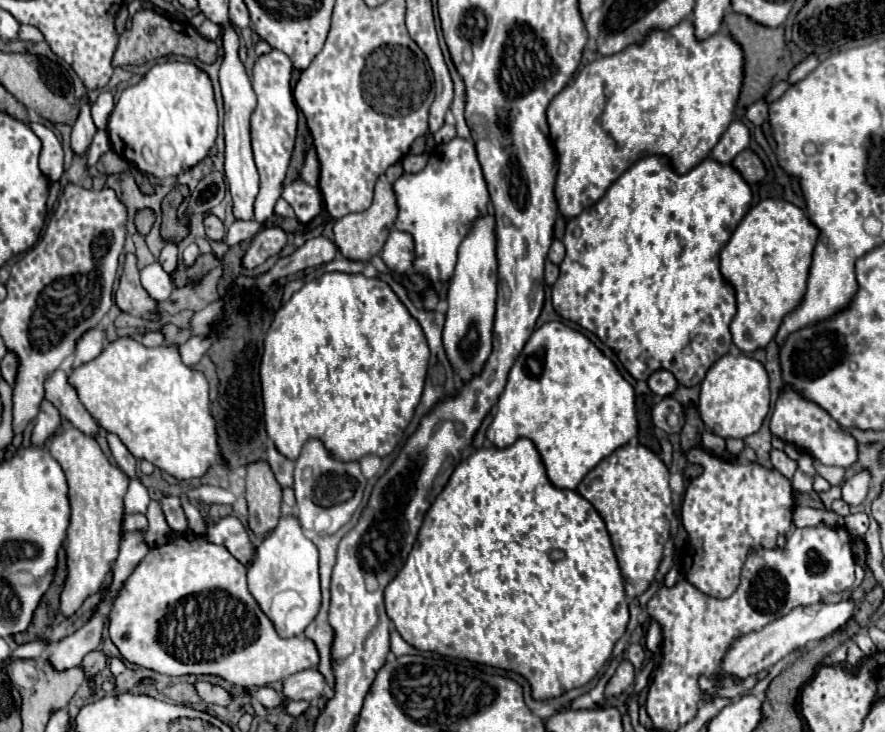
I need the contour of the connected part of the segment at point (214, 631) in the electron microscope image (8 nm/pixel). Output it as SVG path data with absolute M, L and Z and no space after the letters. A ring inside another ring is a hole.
M186 535L150 549L114 599L108 631L120 655L156 673L172 677L220 675L242 687L264 687L298 671L318 667L320 655L310 639L280 639L272 621L248 591L246 567L226 547L214 545L200 535ZM186 597L194 597L200 613L190 641L184 643L182 637L174 637L170 643L162 643L160 621Z

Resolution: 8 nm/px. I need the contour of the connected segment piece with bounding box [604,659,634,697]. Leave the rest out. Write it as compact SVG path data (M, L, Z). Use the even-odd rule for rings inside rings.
M624 659L624 661L618 665L616 673L612 675L612 679L608 681L604 693L606 693L606 697L620 695L620 693L624 693L632 683L634 683L634 667L632 667L630 661Z

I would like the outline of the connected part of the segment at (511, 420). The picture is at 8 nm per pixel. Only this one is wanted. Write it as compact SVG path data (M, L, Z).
M550 321L538 327L520 357L510 369L508 383L496 405L498 413L490 423L486 437L496 447L508 447L520 437L534 441L542 455L550 481L558 489L576 489L588 471L592 471L614 449L626 445L638 433L638 419L634 407L634 387L622 377L612 359L608 359L586 335L564 325Z

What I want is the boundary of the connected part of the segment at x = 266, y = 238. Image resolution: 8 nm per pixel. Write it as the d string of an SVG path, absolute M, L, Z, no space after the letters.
M262 229L256 237L254 243L250 245L250 249L246 251L242 265L248 269L258 267L260 263L264 263L268 257L280 253L284 249L284 245L288 243L288 233L282 229Z

